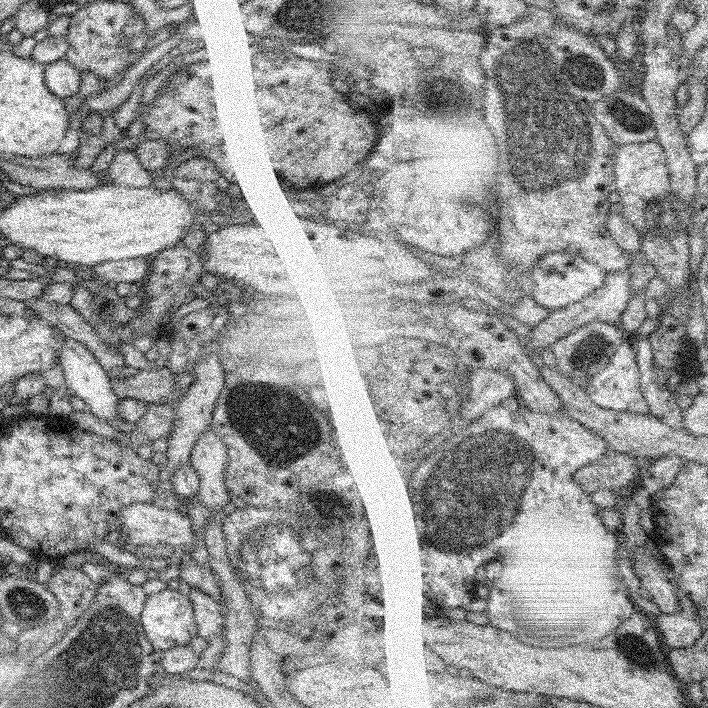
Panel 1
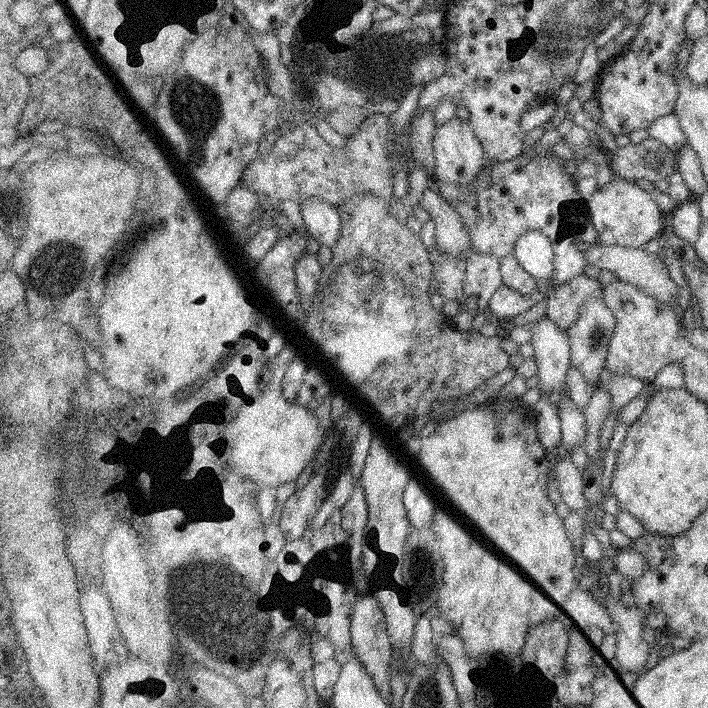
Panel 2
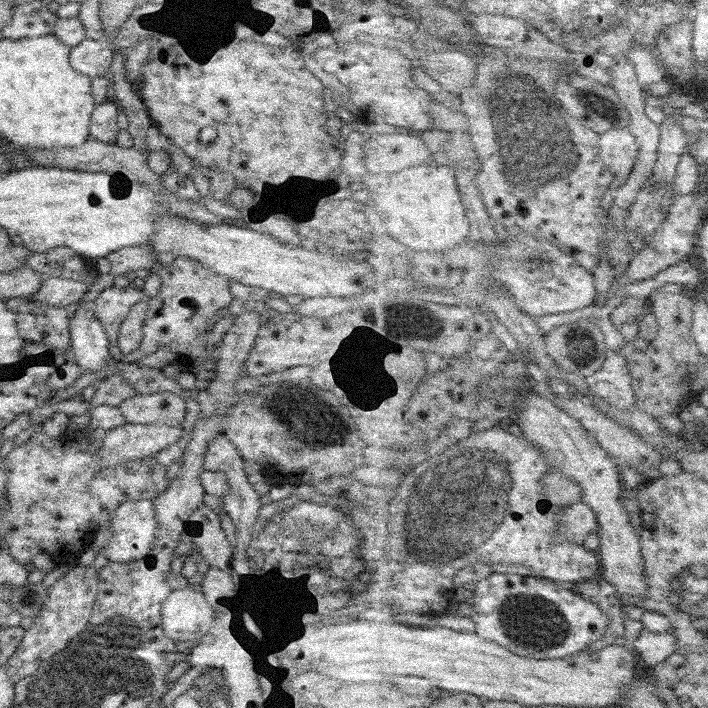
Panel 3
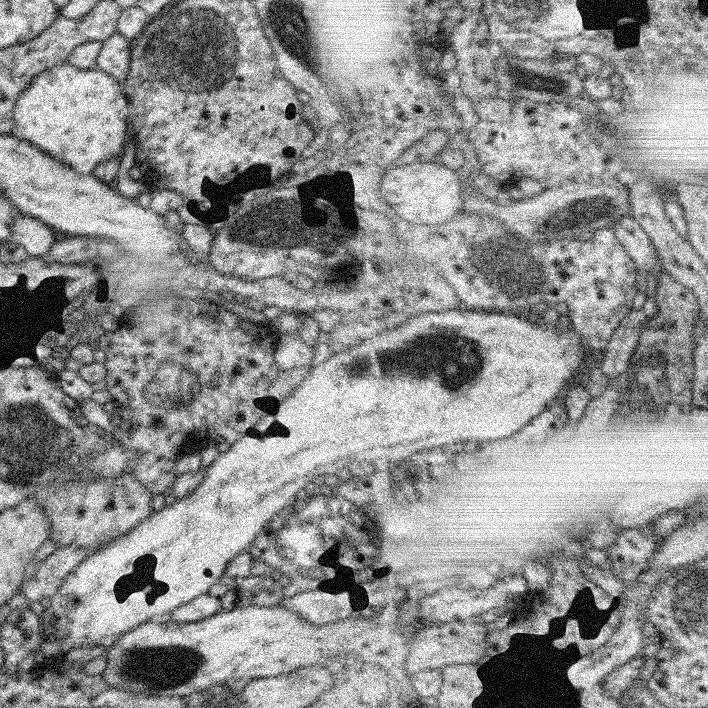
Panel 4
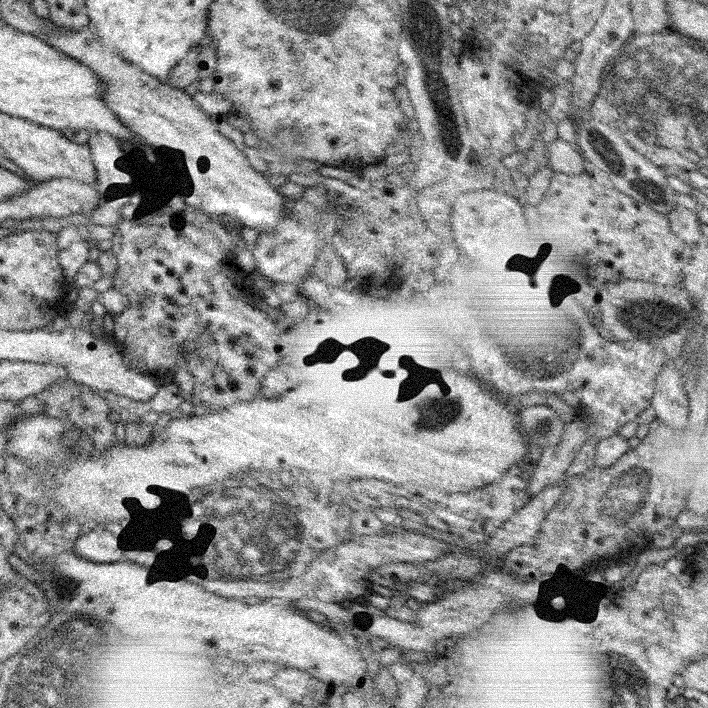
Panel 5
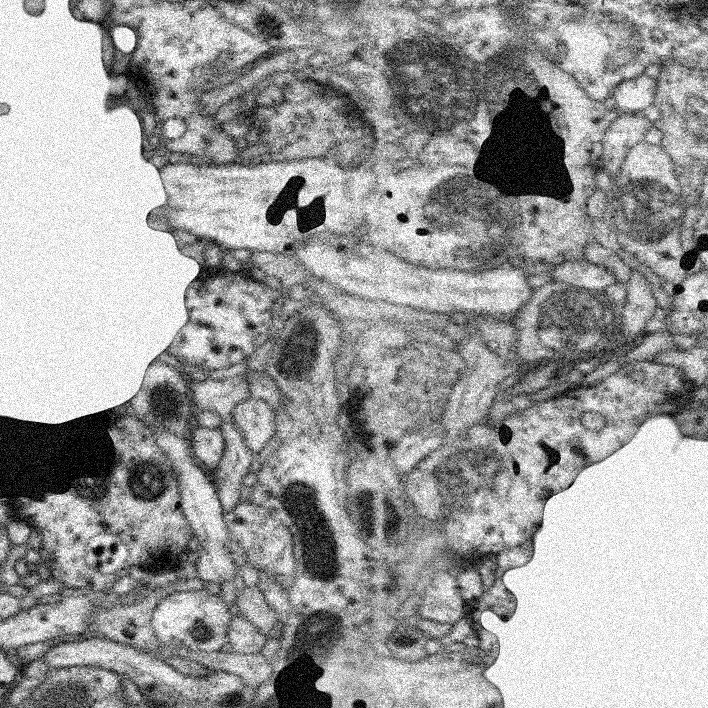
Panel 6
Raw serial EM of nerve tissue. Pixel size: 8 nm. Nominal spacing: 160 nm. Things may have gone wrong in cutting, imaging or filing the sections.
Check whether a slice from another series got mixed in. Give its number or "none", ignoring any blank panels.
2

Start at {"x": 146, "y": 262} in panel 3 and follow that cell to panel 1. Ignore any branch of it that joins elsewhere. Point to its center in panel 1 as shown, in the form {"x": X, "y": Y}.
{"x": 136, "y": 271}

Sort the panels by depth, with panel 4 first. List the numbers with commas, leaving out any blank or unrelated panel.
4, 5, 3, 1, 6

